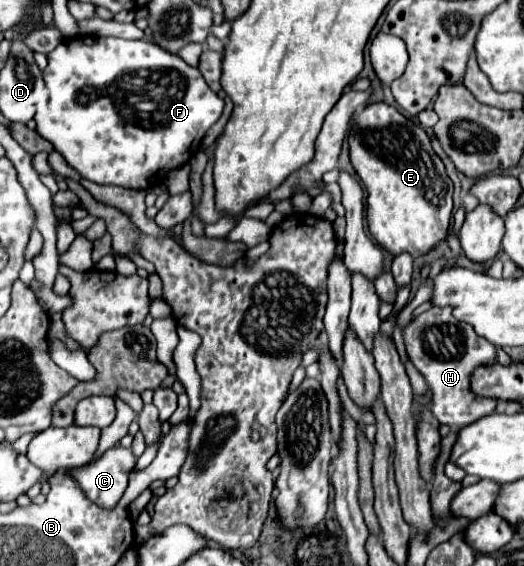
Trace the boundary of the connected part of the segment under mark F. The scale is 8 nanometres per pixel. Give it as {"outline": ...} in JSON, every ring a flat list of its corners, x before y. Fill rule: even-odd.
{"outline":[[71,37,65,39,63,43,59,43,49,55,49,63,43,71,43,79,45,79,45,87,49,91,49,103,47,103,47,113,45,115,35,115,35,123,37,123,37,133,47,139,49,143,53,143,55,151,59,151,65,161,83,177,89,179,93,183,99,185,119,185,119,187,127,187,127,189,137,189,137,191,145,191,149,189,155,181,163,179,169,171,173,171,175,167,185,165,193,153,197,151,197,147,201,145,201,139,205,135,205,131,221,117,223,113,223,99,213,93,205,81,203,75,199,73,197,67,187,65,181,57,163,51,161,47,147,43,147,41,127,41,127,39,117,39,117,37,107,37,107,39,99,39,99,37]]}

